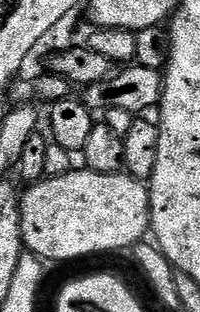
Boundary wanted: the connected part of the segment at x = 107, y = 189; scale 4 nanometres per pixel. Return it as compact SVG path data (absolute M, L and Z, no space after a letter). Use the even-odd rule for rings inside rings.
M71 170L62 176L43 178L36 184L31 184L21 193L20 203L22 206L22 242L33 255L43 262L49 260L82 260L85 256L94 256L97 252L118 252L121 248L133 249L139 241L145 241L150 232L150 190L143 181L137 180L135 176L125 171L113 172L112 174L100 174L89 170Z

